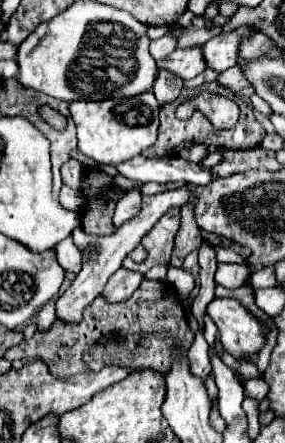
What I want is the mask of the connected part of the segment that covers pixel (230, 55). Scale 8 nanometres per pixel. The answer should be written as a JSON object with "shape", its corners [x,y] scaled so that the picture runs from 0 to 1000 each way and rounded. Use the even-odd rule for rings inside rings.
{"shape":[[[835,63],[835,68],[800,68],[779,72],[772,81],[730,90],[709,104],[709,126],[723,135],[723,149],[744,153],[751,163],[786,163],[807,149],[835,144],[835,104],[842,104],[842,81],[884,81],[884,63]]]}

